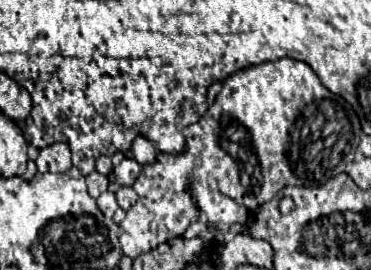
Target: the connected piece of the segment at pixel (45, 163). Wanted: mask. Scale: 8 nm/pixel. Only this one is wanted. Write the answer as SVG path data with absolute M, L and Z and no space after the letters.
M55 143L49 145L45 149L41 149L39 157L35 159L37 169L43 171L53 171L53 173L67 173L73 165L71 161L71 149L67 149L67 145L63 143Z

